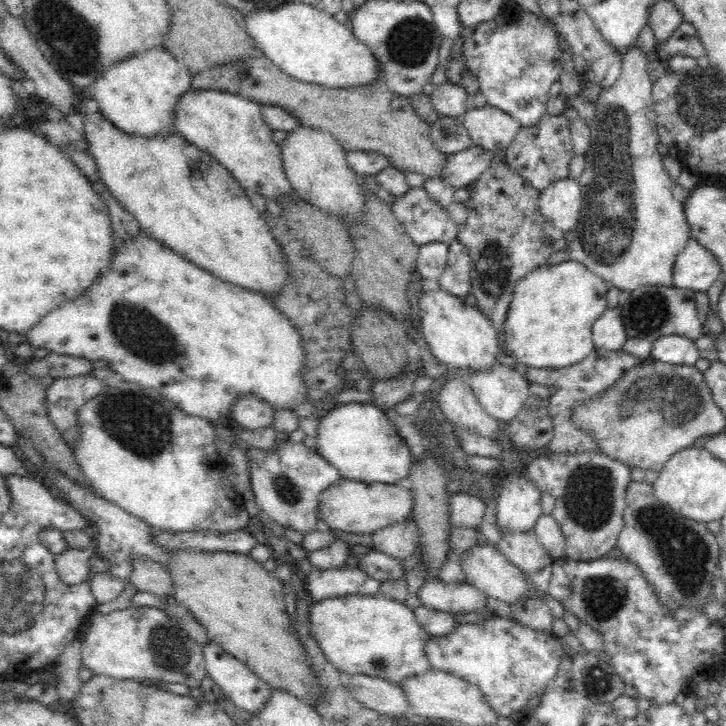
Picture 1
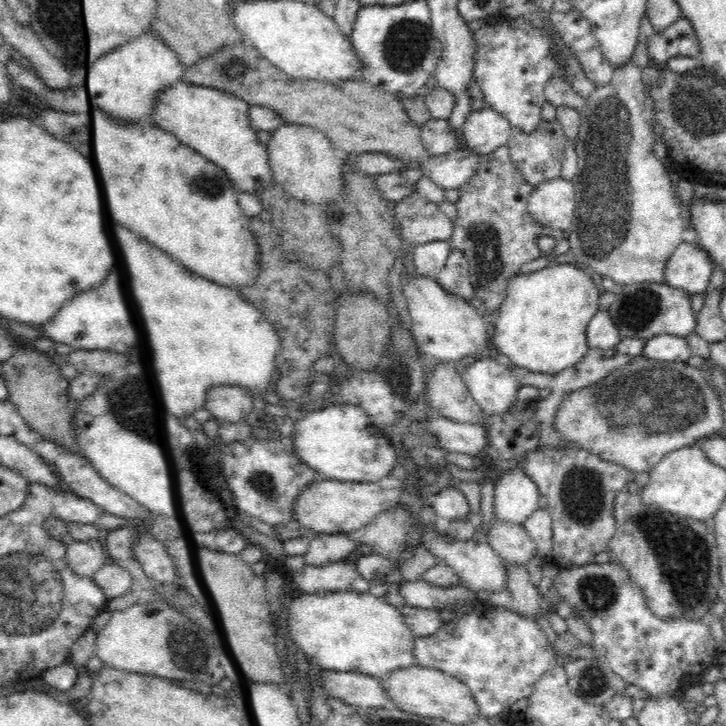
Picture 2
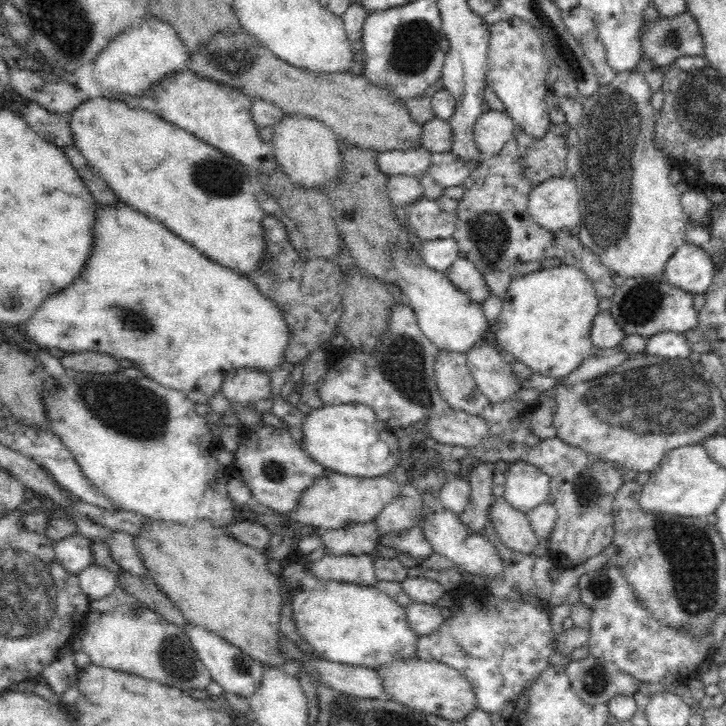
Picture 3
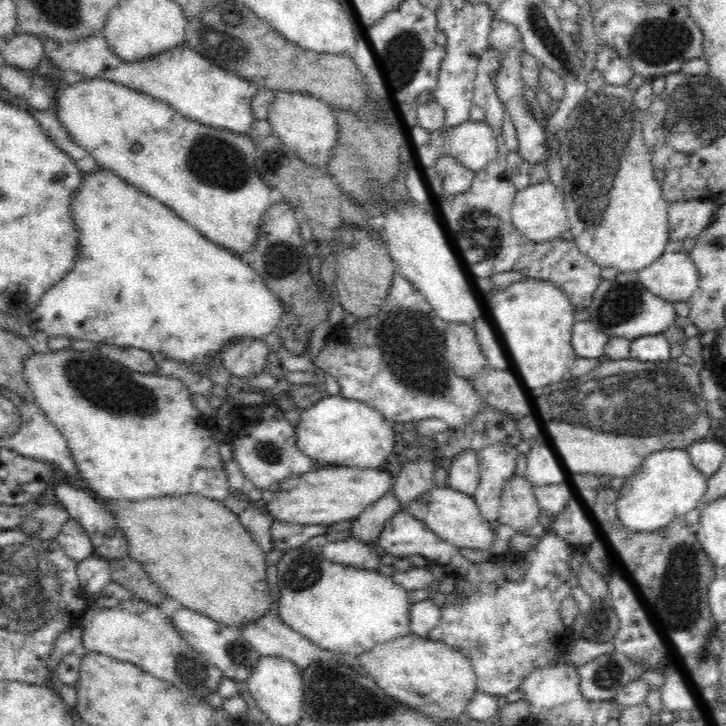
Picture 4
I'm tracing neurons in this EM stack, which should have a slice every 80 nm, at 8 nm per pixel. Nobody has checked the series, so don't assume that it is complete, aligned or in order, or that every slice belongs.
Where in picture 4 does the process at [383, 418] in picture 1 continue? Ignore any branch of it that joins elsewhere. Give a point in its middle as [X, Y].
[336, 431]

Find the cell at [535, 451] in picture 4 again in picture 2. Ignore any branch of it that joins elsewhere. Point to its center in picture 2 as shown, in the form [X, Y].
[516, 498]

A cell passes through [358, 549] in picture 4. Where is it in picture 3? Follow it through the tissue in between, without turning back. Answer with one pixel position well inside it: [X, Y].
[358, 570]

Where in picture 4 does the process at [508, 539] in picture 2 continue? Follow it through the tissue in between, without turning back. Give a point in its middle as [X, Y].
[519, 507]

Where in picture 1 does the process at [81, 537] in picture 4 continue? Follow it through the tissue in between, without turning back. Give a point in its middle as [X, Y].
[73, 567]

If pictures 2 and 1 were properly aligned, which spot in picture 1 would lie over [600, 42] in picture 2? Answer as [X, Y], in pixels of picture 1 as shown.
[604, 41]

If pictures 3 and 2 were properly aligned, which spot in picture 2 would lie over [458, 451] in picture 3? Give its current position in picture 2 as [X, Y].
[450, 453]

